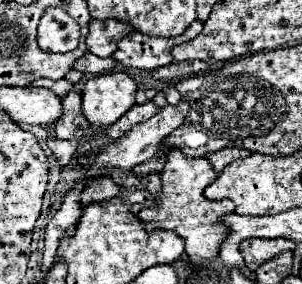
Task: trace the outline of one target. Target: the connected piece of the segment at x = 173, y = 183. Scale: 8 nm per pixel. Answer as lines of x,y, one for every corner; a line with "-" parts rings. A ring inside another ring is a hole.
168,151
168,159
164,163
164,171
160,173
162,179
162,199
156,201
154,209
146,209
136,205
132,209
136,217
144,223
146,231
174,231
186,243
186,255
196,265
204,265
206,259
216,259
220,253
222,243
228,237
228,227
221,223
221,217
232,213
234,205
222,205
220,201
208,201
204,197
204,189
214,183
216,171
212,169
210,161
204,159
188,159
180,151

